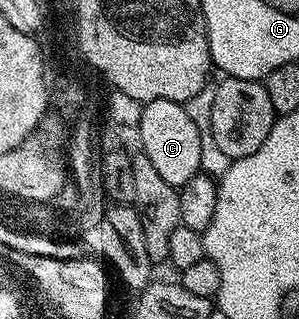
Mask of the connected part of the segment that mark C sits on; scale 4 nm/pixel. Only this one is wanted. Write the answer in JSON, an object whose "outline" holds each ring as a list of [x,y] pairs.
{"outline":[[[157,99],[144,104],[137,136],[141,144],[141,151],[153,163],[153,167],[161,174],[165,183],[182,187],[189,183],[189,179],[201,172],[201,136],[195,123],[186,114],[186,107],[178,101]]]}

